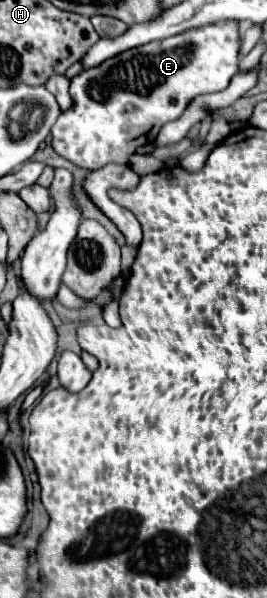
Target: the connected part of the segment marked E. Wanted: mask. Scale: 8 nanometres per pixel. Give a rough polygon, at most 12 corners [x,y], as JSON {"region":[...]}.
{"region":[[238,25],[124,51],[70,81],[56,153],[126,245],[139,145],[238,73]]}

